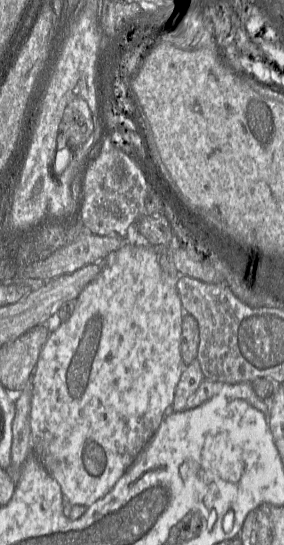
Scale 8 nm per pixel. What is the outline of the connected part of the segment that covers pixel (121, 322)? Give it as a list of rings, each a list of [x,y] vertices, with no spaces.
[[[123,244],[105,259],[105,267],[76,298],[76,307],[71,317],[52,331],[45,342],[31,375],[31,434],[32,452],[58,482],[64,499],[72,504],[89,507],[104,497],[132,465],[139,453],[160,426],[173,402],[175,388],[186,366],[181,357],[180,343],[184,309],[176,288],[177,279],[167,276],[158,261],[157,254],[150,245]]]

